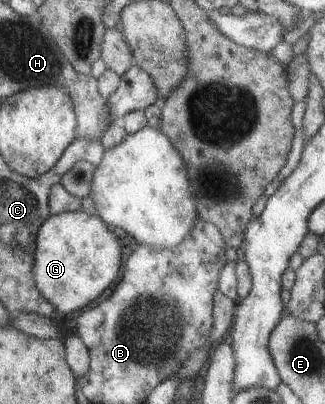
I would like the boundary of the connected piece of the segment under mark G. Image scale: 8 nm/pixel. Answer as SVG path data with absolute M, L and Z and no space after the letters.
M68 211L50 215L38 229L36 252L34 253L34 280L40 294L51 302L61 316L76 312L92 304L112 281L120 276L122 266L122 246L118 237L110 231L108 224L98 215L91 215L85 211Z

